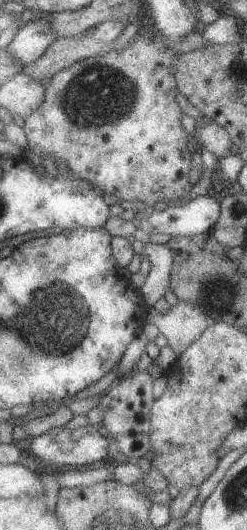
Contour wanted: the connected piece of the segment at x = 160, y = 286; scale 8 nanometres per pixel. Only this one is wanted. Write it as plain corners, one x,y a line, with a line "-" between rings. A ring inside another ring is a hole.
149,242
145,253
152,262
152,271
140,291
154,308
161,299
165,298
167,291
173,290
173,271
175,271
177,255
170,243
155,245

